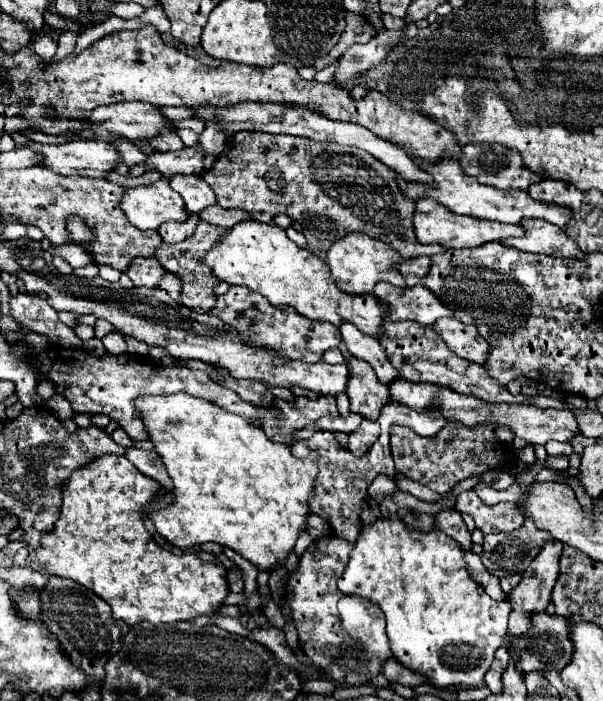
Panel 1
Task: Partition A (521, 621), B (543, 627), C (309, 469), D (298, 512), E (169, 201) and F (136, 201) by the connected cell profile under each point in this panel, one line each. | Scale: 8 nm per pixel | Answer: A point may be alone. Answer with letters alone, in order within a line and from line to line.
A
B
C D
E F

